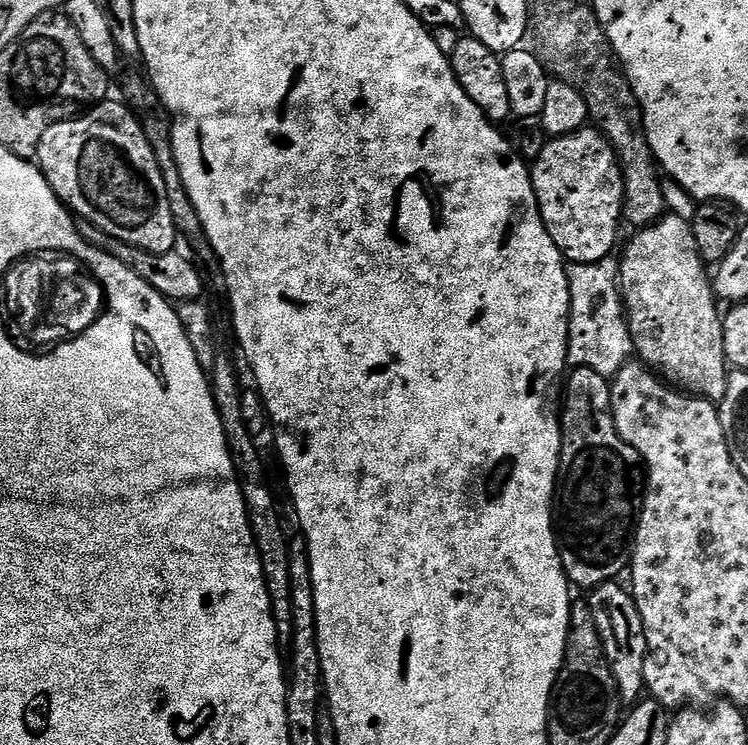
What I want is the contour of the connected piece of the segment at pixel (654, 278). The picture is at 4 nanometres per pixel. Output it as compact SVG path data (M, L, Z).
M665 214L655 224L639 229L633 236L636 237L625 246L624 256L619 257L619 262L620 294L624 297L624 311L635 355L669 385L705 400L723 400L730 375L730 365L724 357L724 322L721 309L716 309L718 297L713 292L709 269L694 242L691 223Z

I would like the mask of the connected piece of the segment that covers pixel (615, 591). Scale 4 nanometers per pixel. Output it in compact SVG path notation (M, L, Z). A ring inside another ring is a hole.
M620 582L599 584L597 588L591 589L587 601L594 614L594 622L598 622L598 634L602 638L604 653L614 674L614 682L618 686L621 701L628 706L635 705L646 692L644 667L648 647L642 626L642 614L638 614L638 606L631 591L625 585L623 588Z

